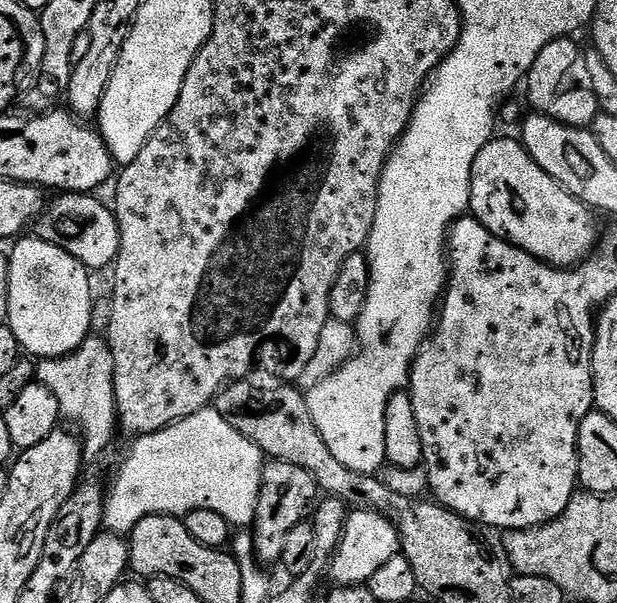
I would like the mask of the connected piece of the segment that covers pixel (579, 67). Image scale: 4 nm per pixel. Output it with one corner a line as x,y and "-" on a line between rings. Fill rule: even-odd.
571,36
561,37
544,47
529,71
526,88
528,99
539,114
553,117
562,125
587,128
593,124
600,110
596,93
592,90
585,50
574,40

